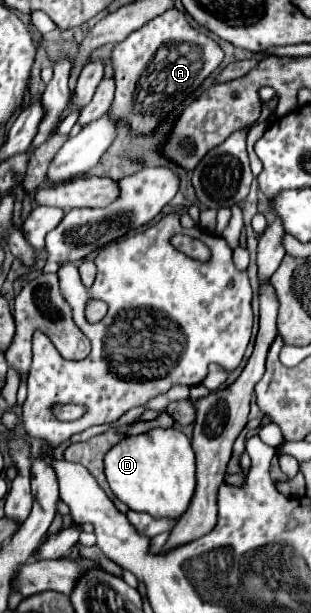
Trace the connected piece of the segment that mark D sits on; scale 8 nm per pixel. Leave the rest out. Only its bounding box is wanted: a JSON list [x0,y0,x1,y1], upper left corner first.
[105,427,195,517]

